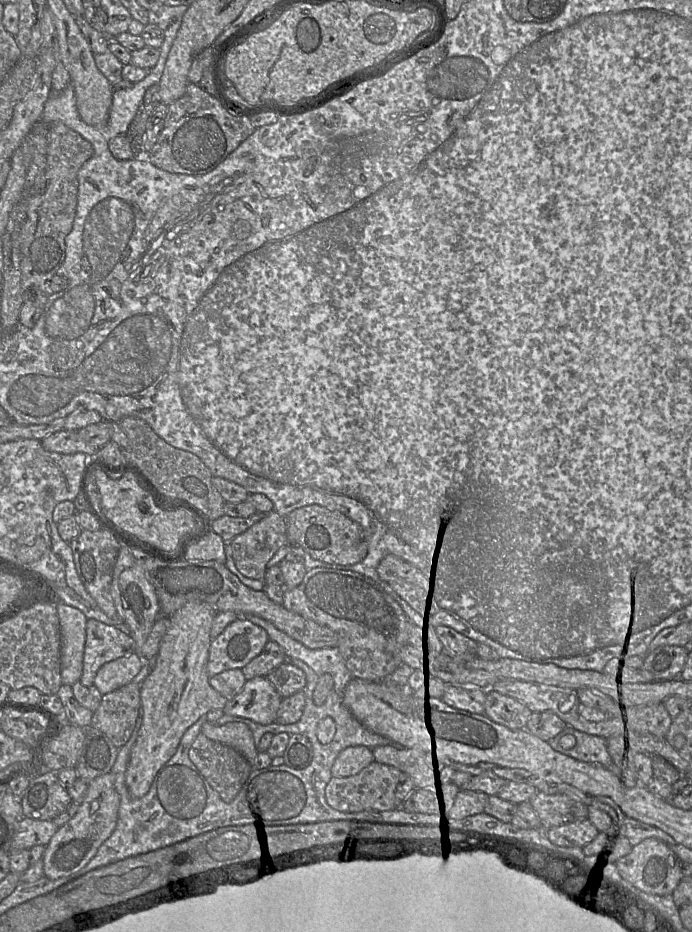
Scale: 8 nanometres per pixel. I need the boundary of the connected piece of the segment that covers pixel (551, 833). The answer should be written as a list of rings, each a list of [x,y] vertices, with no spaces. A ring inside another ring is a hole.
[[[571,820],[560,827],[547,830],[548,839],[556,846],[583,847],[598,834],[598,830],[588,820]]]

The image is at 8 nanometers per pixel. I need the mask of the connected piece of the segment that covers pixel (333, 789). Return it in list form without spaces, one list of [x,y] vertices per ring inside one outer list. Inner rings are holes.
[[[373,760],[356,775],[333,777],[325,788],[325,798],[331,807],[346,813],[393,810],[399,808],[395,791],[400,776],[399,769]]]

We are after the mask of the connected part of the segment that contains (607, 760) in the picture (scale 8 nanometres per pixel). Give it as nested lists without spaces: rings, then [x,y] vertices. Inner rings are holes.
[[[567,726],[561,733],[550,739],[549,742],[556,751],[562,754],[579,761],[599,764],[611,769],[611,756],[607,749],[606,739],[603,737],[581,732],[571,726]],[[565,735],[575,736],[577,742],[574,748],[564,749],[560,746],[560,740]]]

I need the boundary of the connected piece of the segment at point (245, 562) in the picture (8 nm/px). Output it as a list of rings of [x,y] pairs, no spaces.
[[[274,510],[229,543],[239,571],[254,580],[264,580],[267,563],[287,543],[287,522]]]

